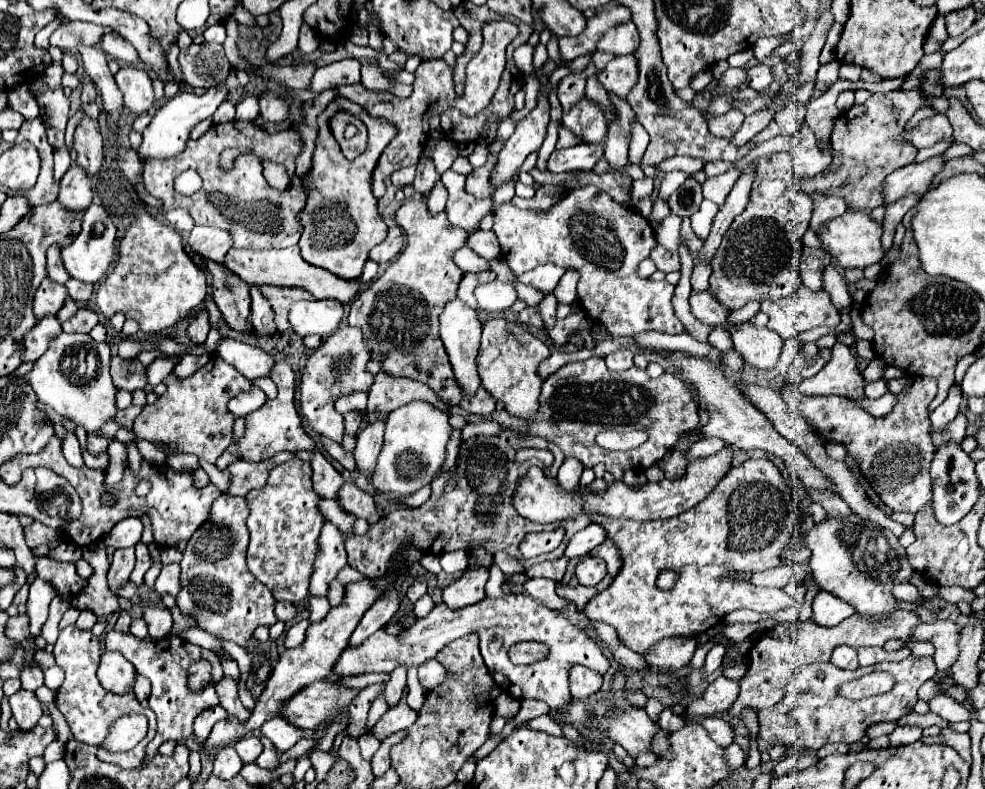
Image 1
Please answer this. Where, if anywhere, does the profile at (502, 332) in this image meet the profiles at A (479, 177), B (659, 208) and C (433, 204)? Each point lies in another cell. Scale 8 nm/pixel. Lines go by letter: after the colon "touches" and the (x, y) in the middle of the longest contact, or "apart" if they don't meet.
A: apart
B: apart
C: apart

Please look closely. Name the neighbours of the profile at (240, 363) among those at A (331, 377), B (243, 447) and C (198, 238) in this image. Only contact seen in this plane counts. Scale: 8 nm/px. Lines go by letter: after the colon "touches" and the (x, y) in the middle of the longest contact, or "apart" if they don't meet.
A: apart
B: touches (271, 368)
C: apart

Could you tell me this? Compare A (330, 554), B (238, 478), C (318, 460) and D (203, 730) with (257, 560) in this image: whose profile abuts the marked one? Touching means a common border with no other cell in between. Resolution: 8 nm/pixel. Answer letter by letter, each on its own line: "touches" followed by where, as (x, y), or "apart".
A: touches (315, 559)
B: touches (267, 476)
C: touches (311, 482)
D: apart

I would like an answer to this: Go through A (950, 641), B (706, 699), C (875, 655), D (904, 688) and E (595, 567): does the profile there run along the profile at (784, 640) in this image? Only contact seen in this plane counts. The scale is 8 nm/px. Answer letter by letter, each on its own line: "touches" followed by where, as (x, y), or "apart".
A: touches (912, 631)
B: touches (737, 696)
C: touches (870, 646)
D: touches (794, 682)
E: apart

